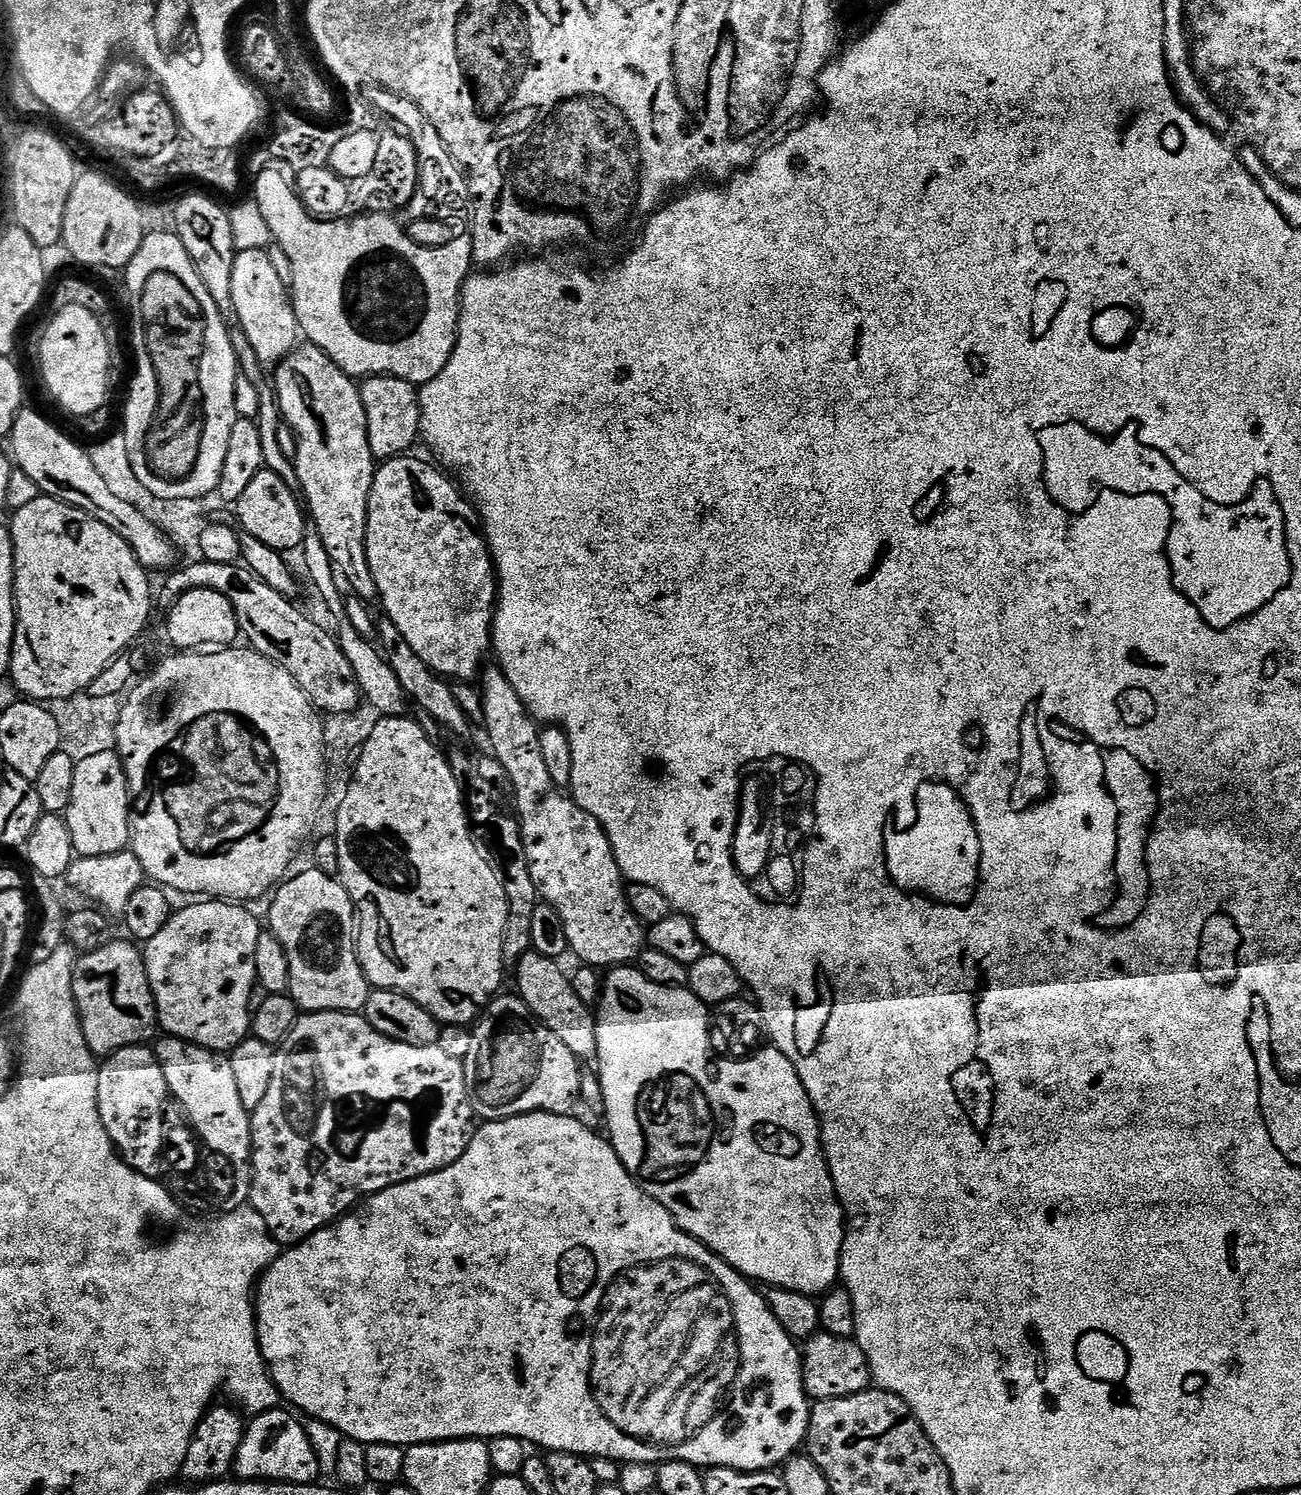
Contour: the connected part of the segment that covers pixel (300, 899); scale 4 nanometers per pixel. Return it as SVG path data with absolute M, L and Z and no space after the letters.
M312 867L285 879L275 889L271 901L266 924L272 927L275 943L288 957L286 988L297 1009L363 1013L370 985L360 965L358 917L350 894L339 879Z

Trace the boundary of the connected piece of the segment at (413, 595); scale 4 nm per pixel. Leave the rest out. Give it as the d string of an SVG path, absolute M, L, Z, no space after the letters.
M405 454L396 456L392 460L385 460L377 467L376 477L372 479L370 502L368 503L368 525L366 526L366 538L364 539L366 558L370 566L370 574L376 583L376 595L379 603L384 603L383 615L392 621L395 628L402 634L402 638L406 638L410 650L414 650L418 654L418 658L422 658L422 662L426 662L426 666L430 671L435 672L441 678L447 678L452 682L472 679L472 681L475 681L478 673L481 671L482 665L485 663L485 661L483 662L484 655L487 652L489 655L490 645L492 643L492 618L496 614L496 605L498 603L496 565L492 558L492 552L488 549L488 542L484 539L482 521L477 509L469 503L465 493L459 487L456 489L443 476L445 473L435 463L432 464L427 464L426 461L419 460L416 454Z

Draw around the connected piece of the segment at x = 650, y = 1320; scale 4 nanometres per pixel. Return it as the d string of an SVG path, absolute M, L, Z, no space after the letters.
M527 1112L527 1114L526 1114L526 1115L525 1115L525 1116L511 1116L511 1117L510 1117L510 1118L506 1118L506 1119L505 1119L505 1120L490 1120L490 1121L487 1121L487 1122L484 1122L484 1123L481 1123L481 1124L480 1124L480 1125L479 1125L479 1127L477 1127L477 1128L476 1128L476 1129L475 1129L475 1131L473 1131L473 1133L472 1133L472 1135L471 1135L471 1137L470 1137L470 1139L469 1139L469 1141L468 1141L468 1148L467 1148L467 1150L465 1150L465 1151L464 1151L464 1153L463 1153L463 1154L462 1154L462 1158L458 1158L458 1162L454 1162L454 1163L453 1163L453 1164L451 1164L451 1165L450 1165L450 1166L446 1166L446 1167L445 1167L445 1168L443 1168L443 1169L442 1169L442 1170L438 1170L438 1171L437 1171L437 1172L431 1172L431 1173L430 1173L430 1174L426 1174L426 1175L425 1175L425 1176L419 1176L419 1177L418 1177L418 1179L416 1179L416 1180L407 1180L407 1181L406 1181L406 1182L402 1182L402 1183L401 1183L401 1184L395 1184L395 1185L394 1185L394 1186L390 1186L390 1187L389 1187L389 1188L387 1188L387 1189L386 1189L386 1190L382 1190L382 1191L381 1191L381 1192L377 1192L377 1193L376 1193L376 1195L374 1195L374 1196L369 1196L369 1197L367 1197L367 1200L366 1200L366 1203L365 1203L365 1204L364 1204L364 1205L363 1205L363 1206L360 1206L360 1207L357 1207L357 1208L356 1208L356 1209L355 1209L355 1210L353 1210L353 1211L351 1211L351 1212L349 1212L349 1213L347 1213L347 1214L345 1214L345 1215L343 1215L343 1216L341 1216L341 1217L340 1217L340 1219L339 1219L339 1220L337 1220L337 1221L336 1221L336 1223L335 1223L335 1224L333 1224L333 1225L331 1225L331 1226L329 1226L329 1227L327 1227L327 1228L319 1228L319 1229L318 1229L318 1231L317 1231L317 1232L316 1232L316 1233L314 1233L314 1234L313 1234L313 1236L309 1236L309 1237L308 1237L308 1239L306 1239L306 1240L303 1240L303 1241L302 1241L302 1243L301 1243L301 1244L294 1244L294 1245L291 1245L291 1247L289 1247L289 1248L288 1248L288 1249L287 1249L287 1251L285 1251L285 1252L284 1252L284 1253L283 1253L283 1254L281 1254L281 1255L279 1255L279 1256L277 1256L277 1258L276 1258L276 1260L275 1260L275 1261L274 1261L274 1263L272 1263L272 1265L270 1265L270 1266L269 1266L269 1267L268 1267L268 1271L267 1271L267 1272L265 1272L265 1273L264 1273L264 1275L263 1275L263 1276L261 1276L261 1277L260 1277L260 1279L259 1279L259 1281L258 1281L258 1291L257 1291L257 1292L256 1292L256 1293L255 1293L255 1296L254 1296L254 1307L255 1307L255 1309L256 1309L256 1333L257 1333L257 1334L258 1334L258 1338L259 1338L259 1339L260 1339L260 1353L262 1353L262 1355L263 1355L263 1356L264 1356L264 1363L265 1363L265 1364L267 1364L267 1366L268 1366L268 1372L269 1372L269 1373L270 1373L270 1374L271 1374L271 1376L272 1376L272 1381L274 1381L274 1383L276 1383L276 1386L277 1386L277 1388L279 1388L279 1389L280 1389L280 1395L281 1395L281 1397L283 1397L283 1399L284 1399L284 1400L285 1400L285 1401L287 1401L287 1400L289 1400L289 1402L290 1402L290 1403L292 1403L292 1404L293 1404L293 1406L292 1406L292 1405L291 1405L291 1407L292 1407L292 1408L293 1408L293 1409L296 1409L296 1408L301 1408L301 1410L302 1410L302 1411L304 1411L304 1412L305 1412L305 1413L304 1413L304 1414L303 1414L303 1415L304 1415L304 1416L305 1416L305 1417L308 1417L308 1418L311 1418L311 1419L314 1419L314 1420L321 1420L321 1421L322 1421L322 1422L326 1422L326 1423L328 1423L328 1424L329 1424L329 1425L330 1425L330 1426L332 1426L332 1427L336 1427L336 1428L337 1428L337 1429L338 1429L338 1430L339 1430L339 1431L340 1431L340 1433L341 1433L341 1435L342 1435L342 1436L343 1436L343 1437L344 1437L344 1438L347 1438L347 1439L349 1439L349 1440L356 1440L356 1441L358 1441L358 1442L359 1442L359 1443L360 1443L360 1444L363 1444L363 1445L365 1445L365 1446L367 1446L367 1445L369 1445L369 1444L398 1444L398 1445L401 1445L401 1446L411 1446L411 1445L413 1445L413 1444L443 1444L443 1443L444 1443L444 1441L446 1441L446 1440L470 1440L470 1439L473 1439L473 1440L483 1440L483 1441L485 1441L485 1442L487 1442L487 1441L490 1441L490 1440L493 1440L493 1439L494 1439L494 1438L502 1438L502 1437L503 1437L503 1436L505 1436L505 1437L506 1437L506 1438L518 1438L518 1439L519 1439L519 1440L522 1440L522 1441L524 1441L524 1443L525 1443L525 1444L527 1444L527 1445L529 1445L529 1446L535 1446L535 1444L537 1444L537 1446L538 1446L538 1447L540 1447L540 1448L544 1448L544 1449L540 1449L540 1450L543 1450L543 1451L544 1451L544 1452L545 1452L545 1453L549 1453L549 1452L565 1452L565 1453L566 1453L566 1454L574 1454L574 1455L575 1455L575 1456L583 1456L583 1457L585 1457L585 1458L598 1458L598 1459L610 1459L610 1460L615 1460L615 1461L617 1461L617 1462L619 1462L619 1463L620 1463L620 1464L621 1464L621 1465L625 1465L625 1464L648 1464L648 1465L653 1465L653 1466L659 1466L659 1465L661 1465L661 1464L663 1464L663 1463L664 1463L664 1461L665 1461L665 1460L677 1460L677 1461L678 1461L678 1462L686 1462L686 1463L687 1463L687 1464L693 1464L693 1466L695 1466L695 1468L698 1468L698 1469L701 1469L701 1470L707 1470L707 1469L710 1469L710 1468L733 1468L733 1469L734 1469L734 1470L738 1470L738 1471L739 1471L739 1472L766 1472L766 1471L769 1471L769 1470L772 1470L772 1469L775 1469L775 1468L776 1468L776 1467L777 1467L777 1466L780 1466L780 1465L783 1465L783 1464L784 1464L784 1463L785 1463L785 1461L787 1461L787 1460L788 1460L788 1459L789 1459L789 1457L791 1457L791 1456L792 1456L792 1455L793 1455L793 1454L796 1454L796 1453L799 1453L799 1452L800 1452L800 1451L801 1451L801 1448L802 1448L802 1445L803 1445L803 1444L804 1444L804 1443L805 1443L805 1441L807 1441L807 1439L808 1439L808 1426L809 1426L809 1424L811 1424L811 1422L812 1422L812 1410L811 1410L811 1407L810 1407L810 1396L809 1396L809 1393L807 1393L807 1392L805 1392L805 1390L804 1390L804 1365L803 1365L803 1363L802 1363L802 1352L801 1352L801 1349L800 1349L800 1348L799 1348L799 1347L798 1347L798 1344L797 1344L797 1341L795 1341L795 1340L793 1340L793 1339L792 1339L792 1337L791 1337L791 1336L789 1336L789 1334L788 1334L788 1332L787 1332L787 1330L785 1330L785 1328L784 1328L784 1327L782 1327L782 1325L780 1325L780 1323L779 1323L779 1322L778 1322L778 1318L777 1318L777 1317L776 1317L776 1316L775 1316L775 1315L774 1315L774 1313L773 1313L773 1312L772 1312L772 1307L770 1307L770 1305L768 1305L768 1302L767 1302L767 1299L765 1299L765 1297L764 1297L764 1296L763 1296L763 1295L761 1295L761 1296L759 1296L759 1294L758 1294L758 1293L756 1293L756 1292L755 1292L755 1290L754 1290L754 1289L752 1289L752 1288L755 1288L755 1287L753 1287L753 1285L752 1285L752 1284L751 1284L751 1283L749 1283L749 1281L748 1281L748 1280L747 1280L747 1279L745 1279L745 1277L743 1277L743 1276L741 1276L741 1275L740 1275L740 1273L739 1273L739 1272L737 1272L737 1271L736 1271L736 1269L735 1269L735 1268L732 1268L732 1267L731 1267L731 1266L730 1266L730 1265L729 1265L729 1264L728 1264L728 1263L727 1263L727 1262L725 1262L725 1260L723 1260L723 1259L721 1259L721 1257L720 1257L720 1256L717 1256L717 1255L716 1255L716 1253L714 1253L714 1252L711 1252L711 1250L710 1250L710 1249L708 1249L708 1248L707 1248L707 1247L706 1247L706 1246L705 1246L705 1244L703 1244L703 1242L702 1242L702 1241L701 1241L701 1240L696 1240L696 1239L695 1239L695 1238L693 1238L693 1237L692 1237L692 1236L691 1236L691 1234L690 1234L690 1233L688 1233L688 1232L684 1232L684 1231L682 1231L682 1229L680 1229L680 1228L679 1228L679 1227L678 1227L678 1225L676 1225L676 1220L675 1220L675 1218L673 1218L673 1217L672 1217L672 1215L670 1215L670 1214L669 1214L669 1213L668 1213L668 1212L667 1212L667 1211L666 1211L666 1209L664 1209L664 1208L663 1208L663 1207L662 1207L662 1205L660 1205L660 1204L659 1204L659 1202L657 1202L657 1201L656 1201L656 1200L654 1200L654 1199L652 1199L652 1197L651 1197L651 1196L649 1196L649 1195L648 1195L648 1193L647 1193L647 1192L645 1192L645 1191L644 1191L644 1189L643 1189L643 1187L642 1187L642 1185L641 1185L641 1183L640 1183L640 1181L639 1181L639 1179L637 1179L637 1177L634 1177L634 1176L632 1176L632 1175L631 1175L631 1174L630 1174L630 1173L629 1173L629 1172L628 1172L628 1171L627 1171L627 1170L626 1170L626 1166L625 1166L625 1165L624 1165L624 1164L623 1164L623 1163L622 1163L622 1162L621 1162L621 1161L620 1161L620 1159L619 1159L619 1158L618 1158L618 1154L617 1154L617 1153L616 1153L616 1151L614 1151L614 1150L613 1150L613 1148L612 1148L612 1145L611 1145L611 1143L609 1143L609 1141L608 1141L608 1140L607 1140L607 1139L605 1139L605 1137L604 1137L604 1136L603 1136L603 1135L601 1135L601 1133L600 1133L600 1136L601 1136L601 1137L600 1137L600 1136L599 1136L599 1134L598 1134L598 1133L596 1133L596 1132L591 1132L591 1130L590 1130L590 1129L588 1129L588 1128L587 1128L587 1126L586 1126L586 1125L584 1125L584 1124L583 1124L583 1122L582 1122L582 1121L580 1121L580 1120L575 1120L575 1118L574 1118L574 1117L575 1117L575 1115L572 1115L572 1114L565 1114L565 1115L563 1115L563 1116L559 1116L559 1115L558 1115L558 1114L554 1114L554 1113L553 1113L553 1112Z

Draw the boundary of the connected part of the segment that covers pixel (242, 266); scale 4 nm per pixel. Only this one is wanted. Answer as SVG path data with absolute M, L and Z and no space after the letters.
M265 249L237 252L234 262L234 282L230 282L230 294L232 312L240 319L239 331L250 342L261 364L275 366L289 356L298 344L296 312L292 309L290 289L278 278Z

